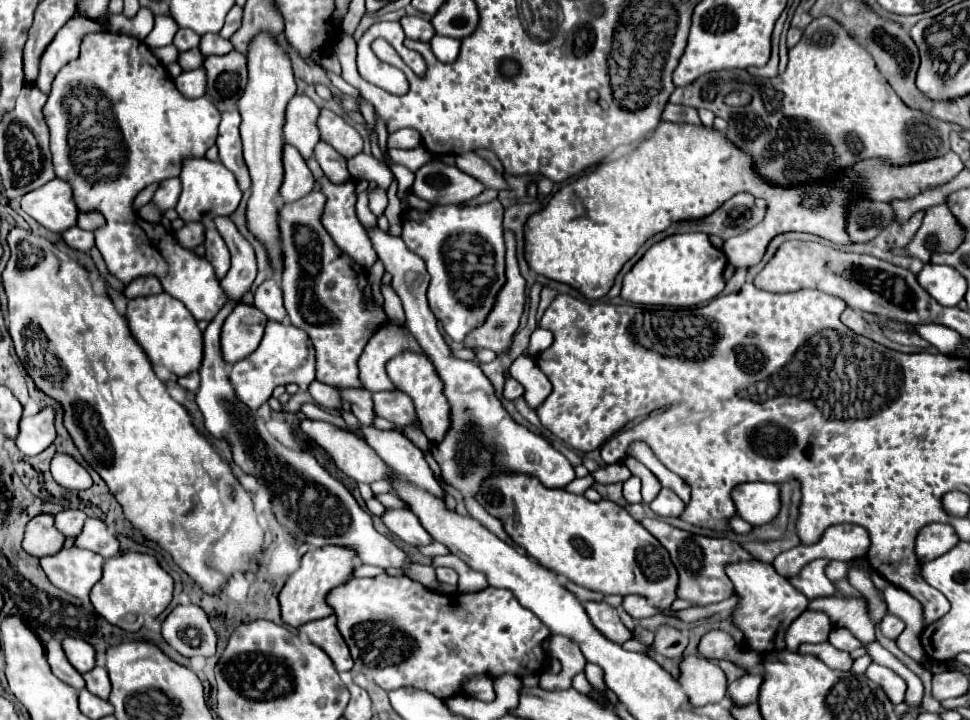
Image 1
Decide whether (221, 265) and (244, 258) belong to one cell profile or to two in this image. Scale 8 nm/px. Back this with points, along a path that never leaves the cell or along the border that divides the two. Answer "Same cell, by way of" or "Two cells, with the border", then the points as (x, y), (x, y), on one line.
Two cells, with the border (211, 224), (215, 225), (230, 252), (229, 271), (223, 279), (220, 279)

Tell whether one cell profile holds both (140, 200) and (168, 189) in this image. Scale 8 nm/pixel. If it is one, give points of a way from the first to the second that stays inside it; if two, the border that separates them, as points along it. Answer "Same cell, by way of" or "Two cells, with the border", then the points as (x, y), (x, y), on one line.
Two cells, with the border (151, 202), (151, 198), (153, 198), (153, 194), (155, 194), (155, 190), (157, 190), (157, 186), (159, 186), (159, 183)

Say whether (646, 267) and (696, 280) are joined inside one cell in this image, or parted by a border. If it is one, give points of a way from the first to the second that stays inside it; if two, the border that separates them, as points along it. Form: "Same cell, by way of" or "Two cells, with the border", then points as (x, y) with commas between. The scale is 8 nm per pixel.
Same cell, by way of (674, 278), (687, 286)

